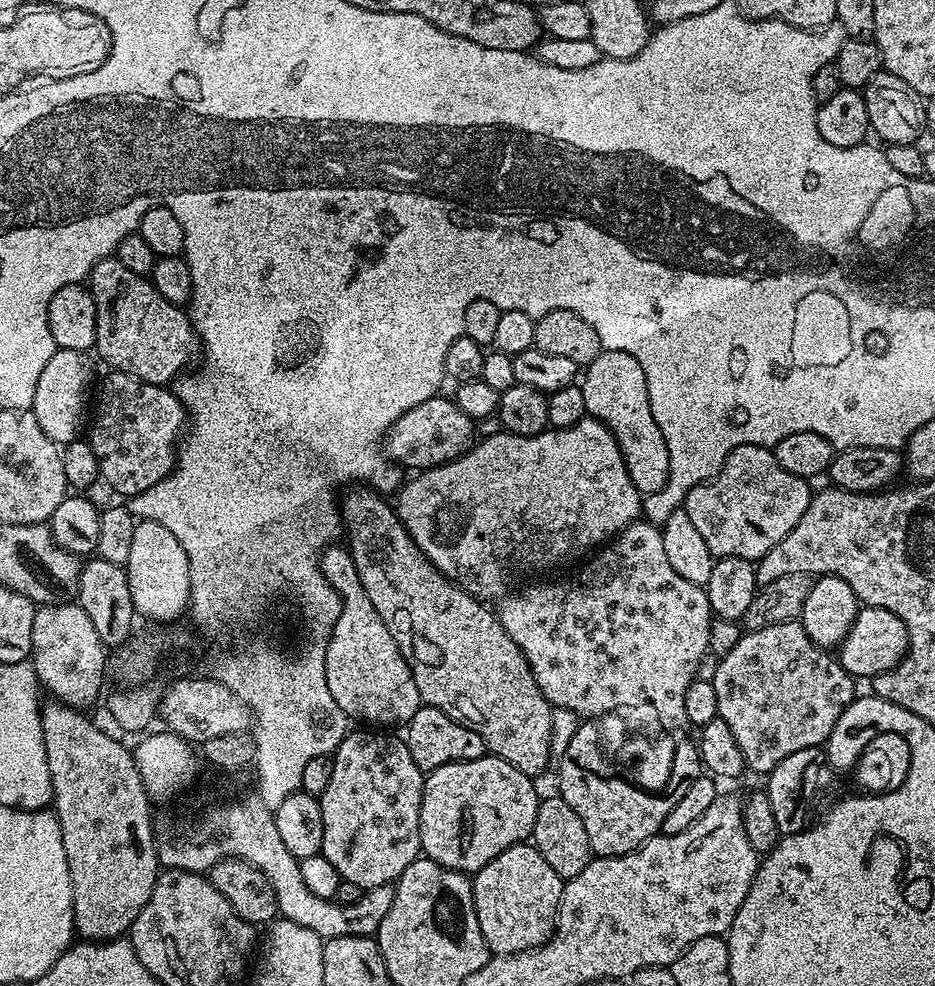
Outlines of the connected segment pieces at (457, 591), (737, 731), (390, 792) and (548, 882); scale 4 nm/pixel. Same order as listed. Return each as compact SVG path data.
M352 486L347 489L348 492L339 497L340 519L342 521L343 531L348 532L348 540L346 547L354 560L354 567L358 570L358 578L367 598L370 598L371 605L378 612L379 618L386 624L386 629L390 630L391 637L397 642L402 657L409 664L412 671L414 683L418 686L418 694L421 701L427 707L442 710L450 718L459 720L462 724L467 724L470 728L475 728L478 734L482 734L485 749L491 755L497 756L499 760L510 762L510 766L514 766L518 770L522 770L522 774L539 778L544 771L547 770L548 764L552 760L550 754L550 726L552 725L553 705L549 704L548 699L542 694L542 690L538 690L538 682L534 682L534 674L530 670L530 666L526 662L526 658L522 654L522 650L518 650L518 646L514 642L514 638L510 638L510 634L506 634L506 630L502 626L499 615L495 611L492 612L487 608L487 603L481 602L477 597L473 596L471 591L455 584L453 580L443 576L426 558L426 554L422 554L422 550L410 538L410 534L406 530L406 526L400 520L400 515L396 512L395 507L391 503L387 504L385 497L381 493L376 492L373 488L367 486Z
M799 620L778 622L777 624L766 626L762 630L754 630L753 632L745 631L741 635L738 646L734 646L734 650L730 650L730 654L719 657L715 663L716 669L710 673L710 679L714 686L714 694L718 697L718 719L726 722L730 734L734 734L734 742L738 742L738 750L742 750L744 767L749 773L761 772L761 774L767 774L774 770L774 766L778 766L778 762L782 762L782 758L794 754L794 750L821 747L827 741L829 734L834 730L838 718L842 718L846 706L850 706L858 695L858 689L856 689L857 681L854 677L841 666L839 659L831 651L818 647L809 638Z
M380 730L364 731L368 732L349 731L345 735L343 742L336 747L335 753L332 756L334 774L330 774L330 783L326 785L326 790L318 799L322 806L322 826L324 827L322 846L320 847L321 853L332 863L334 870L338 870L341 880L358 882L358 886L362 886L367 890L369 888L377 888L383 884L392 884L399 880L401 874L406 870L406 866L410 866L410 862L414 862L421 855L420 807L422 806L422 794L424 793L425 773L421 772L420 767L414 762L414 758L410 758L408 745L401 737L399 740L396 736L383 736L385 733Z
M531 843L510 846L498 854L498 858L482 866L471 881L474 910L489 953L513 956L530 952L548 941L556 926L556 913L560 910L565 881L554 874L550 862L546 862Z

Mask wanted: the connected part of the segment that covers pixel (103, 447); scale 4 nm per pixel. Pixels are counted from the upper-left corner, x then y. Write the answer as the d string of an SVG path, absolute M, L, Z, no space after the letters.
M112 370L107 374L109 376L105 378L104 385L101 388L99 385L94 411L90 416L90 443L94 454L98 454L103 483L108 483L118 495L124 496L123 498L131 498L142 494L142 490L150 490L150 486L158 486L158 482L165 480L176 467L178 441L186 428L186 413L175 391L167 387L143 384L138 378L125 372Z

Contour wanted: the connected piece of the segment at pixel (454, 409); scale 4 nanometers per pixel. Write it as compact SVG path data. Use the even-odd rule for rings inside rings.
M444 394L431 396L426 402L418 402L414 410L406 410L394 426L390 426L384 437L384 451L388 459L396 461L401 469L427 470L450 463L460 456L472 451L477 439L477 425L456 405L455 399L444 397Z

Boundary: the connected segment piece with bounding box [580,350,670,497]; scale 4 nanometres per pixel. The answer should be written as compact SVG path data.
M622 350L600 351L598 358L583 369L580 389L582 398L586 398L588 416L603 422L610 434L614 434L630 480L641 497L662 490L670 478L670 450L666 450L666 438L662 438L662 430L658 430L658 422L654 422L650 390L646 390L646 374L642 374L638 358Z

